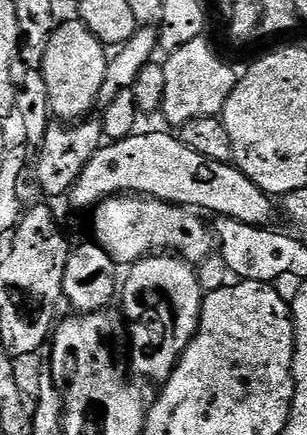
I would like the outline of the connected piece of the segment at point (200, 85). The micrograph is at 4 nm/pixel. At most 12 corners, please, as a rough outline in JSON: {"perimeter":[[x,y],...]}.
{"perimeter":[[199,37],[167,54],[162,116],[220,117],[238,73]]}

